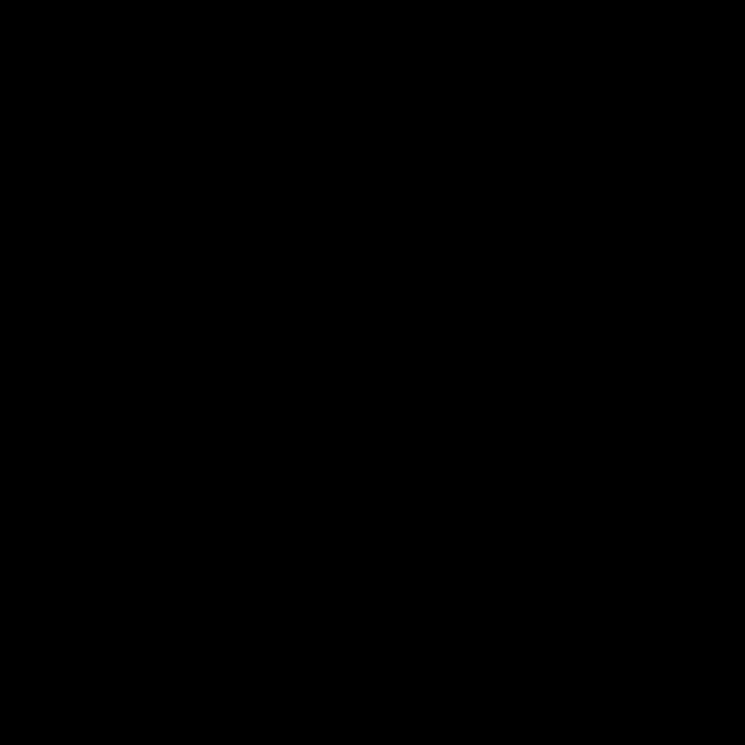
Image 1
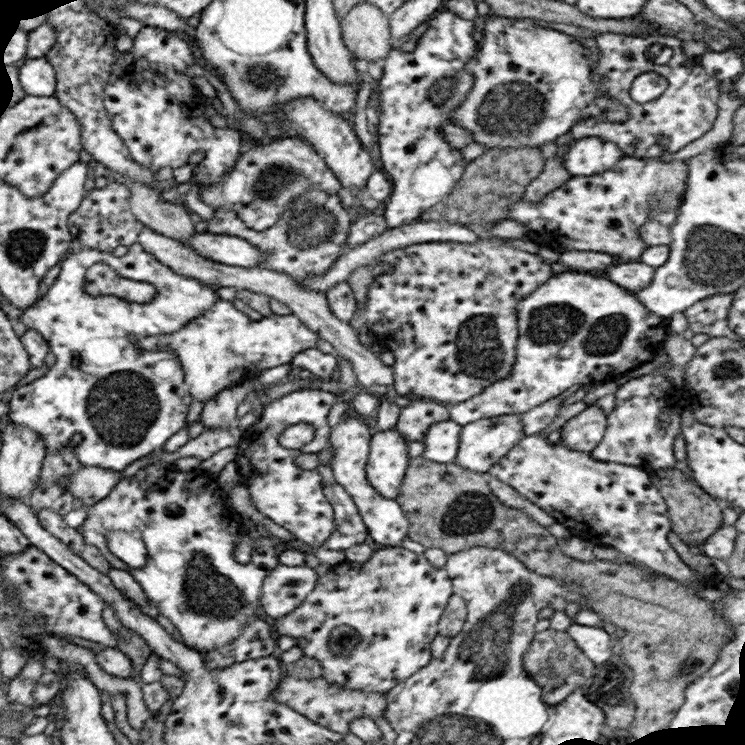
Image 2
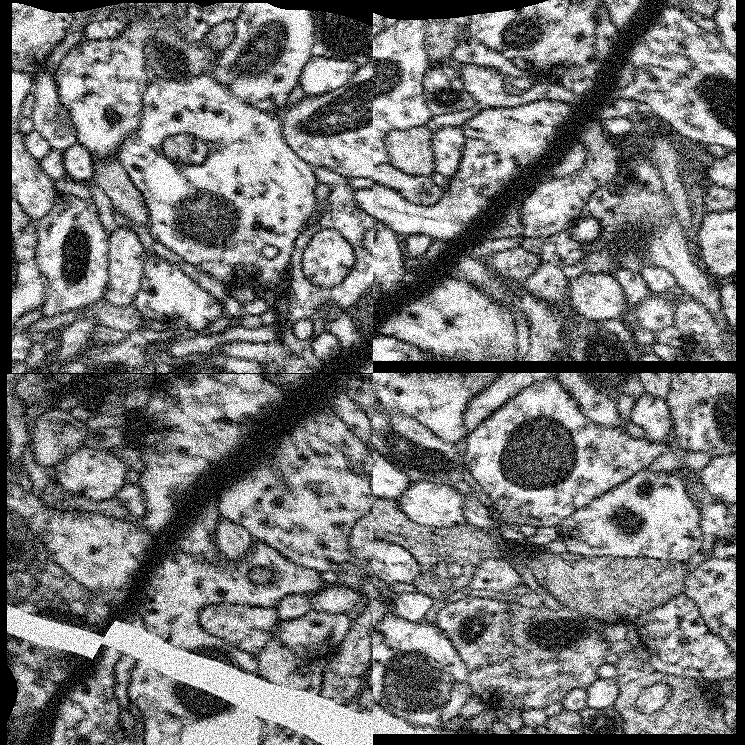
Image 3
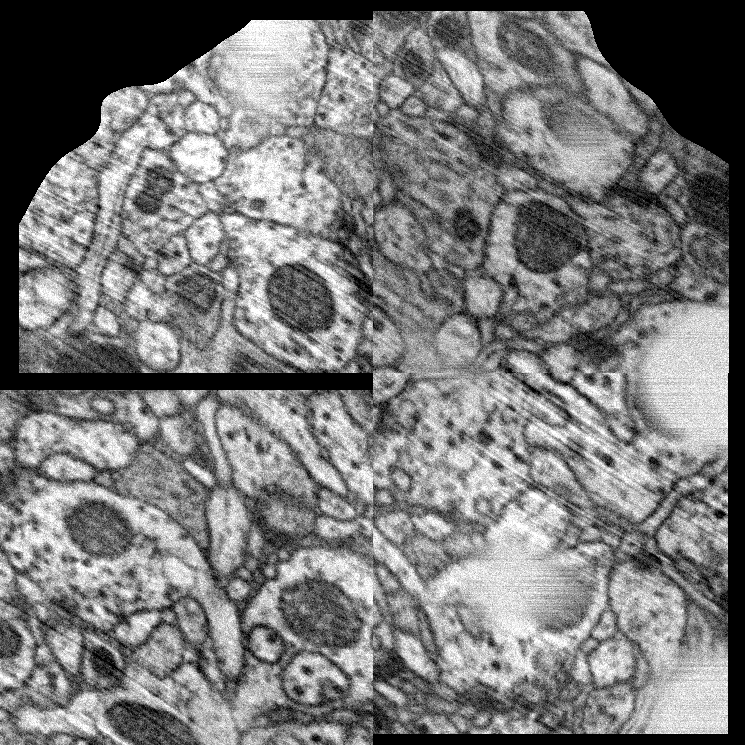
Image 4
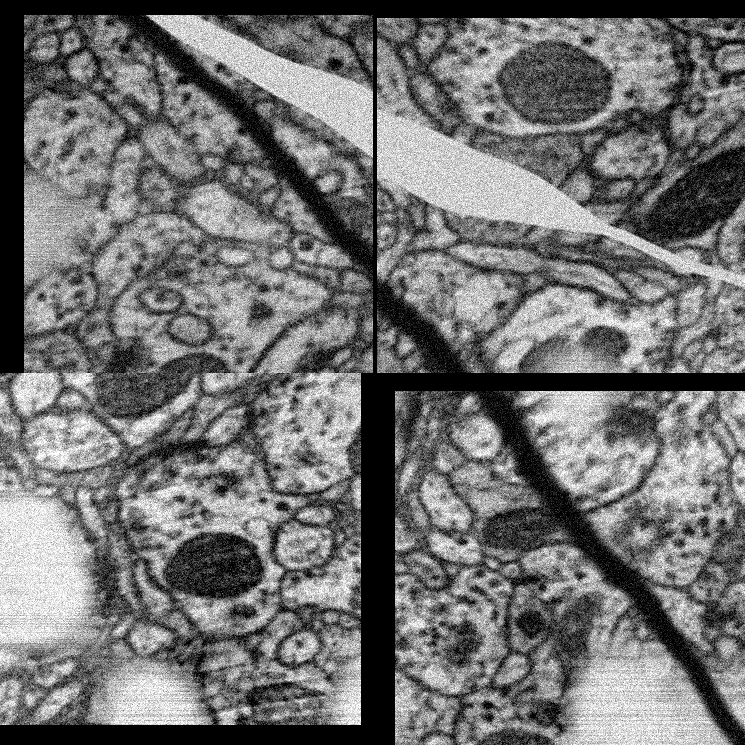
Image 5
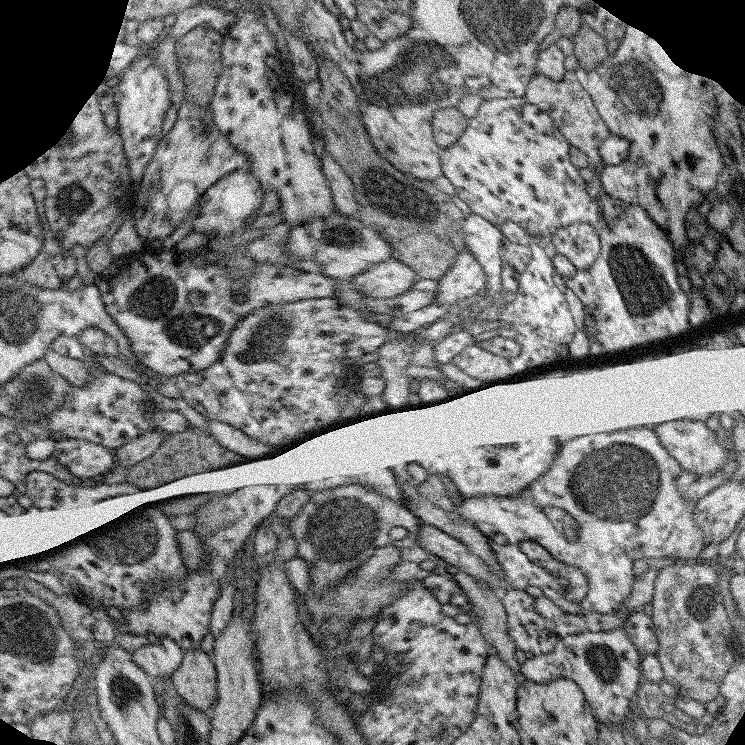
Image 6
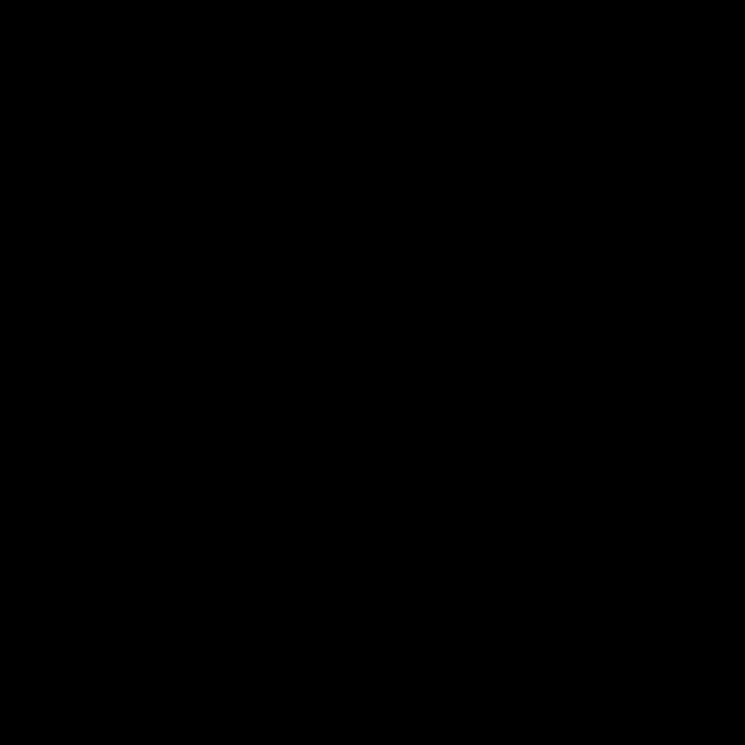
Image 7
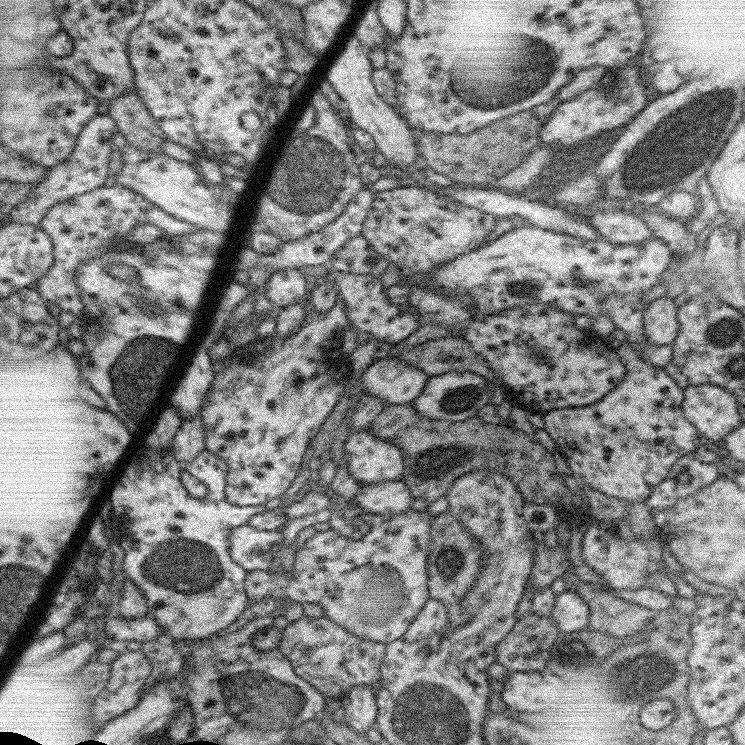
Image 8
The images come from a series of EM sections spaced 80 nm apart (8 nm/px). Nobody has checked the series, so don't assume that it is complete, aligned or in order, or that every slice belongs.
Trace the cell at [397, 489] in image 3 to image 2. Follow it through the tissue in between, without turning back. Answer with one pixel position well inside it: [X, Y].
[441, 443]

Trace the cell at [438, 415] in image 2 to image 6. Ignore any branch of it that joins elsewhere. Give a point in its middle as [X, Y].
[417, 297]

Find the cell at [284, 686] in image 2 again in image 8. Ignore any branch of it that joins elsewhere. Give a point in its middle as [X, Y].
[320, 652]

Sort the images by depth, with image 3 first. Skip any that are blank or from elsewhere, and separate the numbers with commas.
3, 4, 8, 5, 6, 2

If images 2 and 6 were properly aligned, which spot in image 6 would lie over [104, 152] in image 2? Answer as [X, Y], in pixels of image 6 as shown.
[503, 671]

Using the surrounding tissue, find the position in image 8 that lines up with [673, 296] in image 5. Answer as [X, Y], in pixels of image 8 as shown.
[663, 238]

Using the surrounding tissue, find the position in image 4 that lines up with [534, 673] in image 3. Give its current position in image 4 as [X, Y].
[433, 148]

